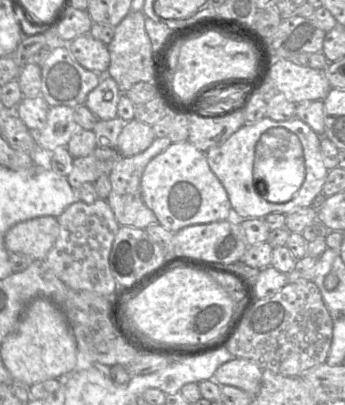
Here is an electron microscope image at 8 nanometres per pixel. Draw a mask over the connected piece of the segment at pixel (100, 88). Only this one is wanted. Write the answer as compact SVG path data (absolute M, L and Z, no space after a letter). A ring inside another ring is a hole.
M108 73L99 75L101 82L88 94L84 105L99 120L112 120L117 117L117 105L121 92Z

